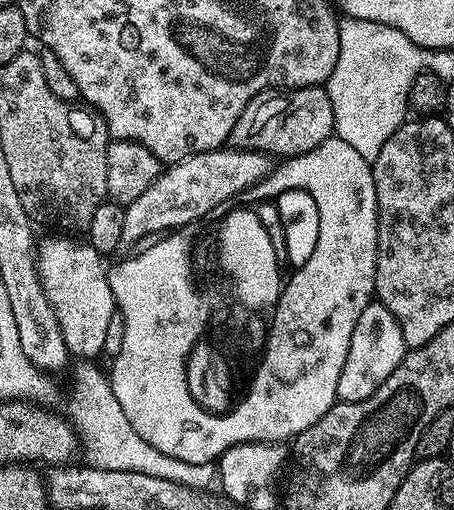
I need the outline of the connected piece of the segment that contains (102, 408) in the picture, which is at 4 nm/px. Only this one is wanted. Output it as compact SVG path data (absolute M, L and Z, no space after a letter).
M81 360L76 363L78 366L73 370L73 386L69 386L67 392L73 397L73 416L68 419L68 423L73 427L73 433L77 436L80 453L85 453L84 461L88 465L95 468L103 468L111 472L143 472L143 476L159 476L159 480L171 480L180 486L186 486L198 492L204 492L209 485L214 485L215 479L218 477L219 470L214 463L207 464L187 464L187 460L175 460L175 456L167 456L163 452L159 452L159 448L151 448L151 444L147 444L147 440L143 440L143 436L139 436L139 432L135 432L135 428L129 430L131 420L125 422L127 418L123 413L123 408L117 410L119 400L113 402L115 392L111 388L108 377L101 382L102 378L107 376L106 371L100 365L89 360Z

